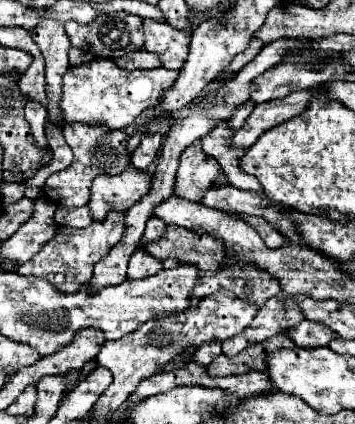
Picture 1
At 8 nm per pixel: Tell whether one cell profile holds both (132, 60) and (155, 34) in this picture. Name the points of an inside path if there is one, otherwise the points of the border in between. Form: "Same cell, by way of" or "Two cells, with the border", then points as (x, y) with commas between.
Two cells, with the border (145, 50), (155, 53), (160, 58), (162, 66)

